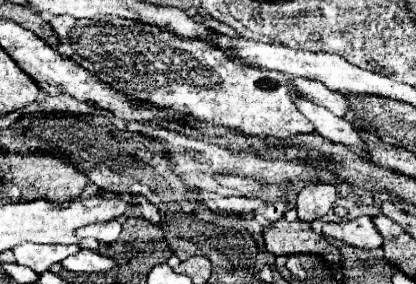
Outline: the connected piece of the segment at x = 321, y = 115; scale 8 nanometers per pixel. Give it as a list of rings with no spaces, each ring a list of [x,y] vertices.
[[[296,100],[296,104],[300,104],[300,112],[304,112],[304,116],[316,126],[316,132],[332,142],[338,142],[338,144],[344,144],[348,148],[352,148],[354,152],[362,152],[366,150],[366,144],[364,140],[360,138],[358,130],[346,122],[344,118],[338,118],[338,116],[332,116],[332,112],[328,112],[326,108],[322,106],[316,106],[308,100]]]

